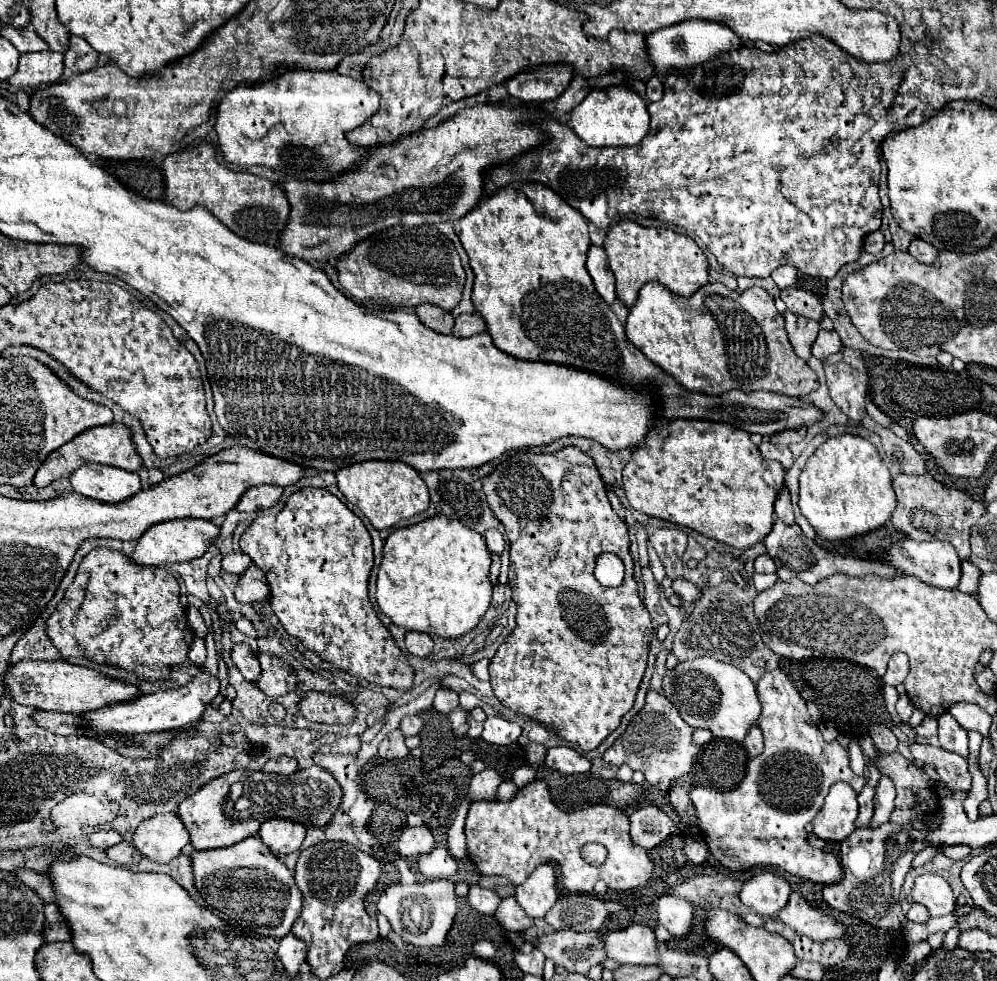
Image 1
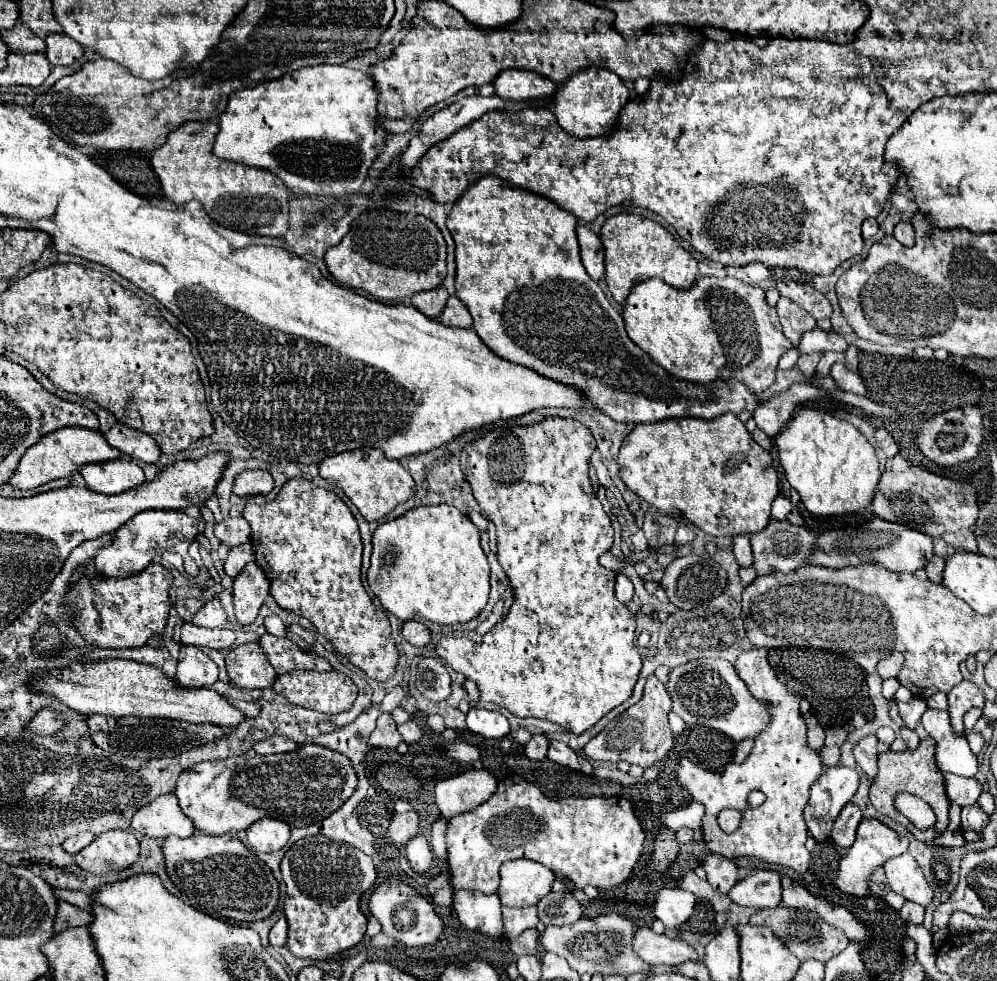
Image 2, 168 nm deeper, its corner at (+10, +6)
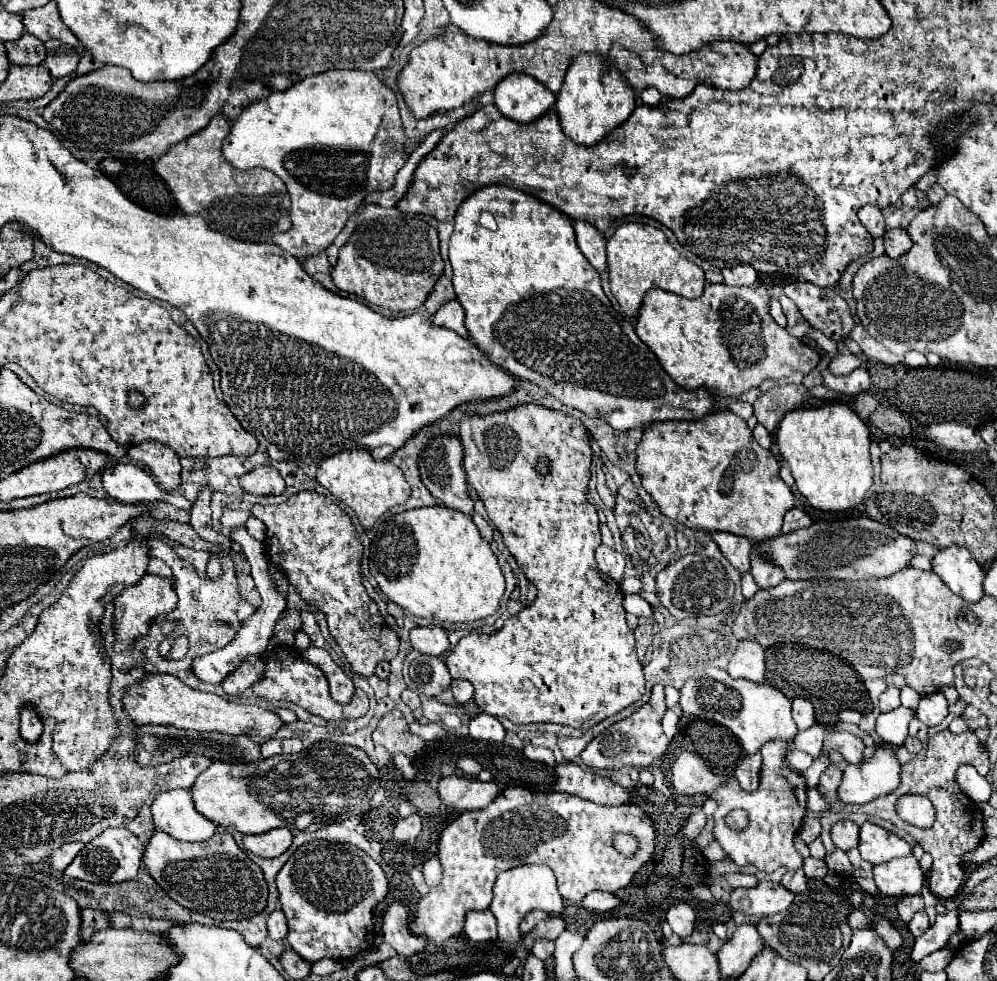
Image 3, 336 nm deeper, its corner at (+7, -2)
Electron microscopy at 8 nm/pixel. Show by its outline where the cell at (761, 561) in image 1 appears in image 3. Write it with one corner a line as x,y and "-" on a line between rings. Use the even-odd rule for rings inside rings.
712,533
712,537
718,543
718,547
724,553
724,557
740,573
750,571
750,551
752,551
752,543
746,537
732,535
732,533

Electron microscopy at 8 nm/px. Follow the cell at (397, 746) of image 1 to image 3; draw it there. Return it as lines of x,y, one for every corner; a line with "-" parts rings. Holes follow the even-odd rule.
398,709
386,713
380,719
376,731
372,733
372,739
376,745
386,747
386,751
392,755
406,753
408,757
416,757
416,753
422,751
422,747
424,747
424,741
420,737
410,735
408,723

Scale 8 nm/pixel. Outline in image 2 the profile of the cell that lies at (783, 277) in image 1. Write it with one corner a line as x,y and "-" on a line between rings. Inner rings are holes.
747,263
743,269
745,269
745,273
749,275
749,279
753,283
759,283
759,281
769,277
769,269
765,265
761,265
761,263

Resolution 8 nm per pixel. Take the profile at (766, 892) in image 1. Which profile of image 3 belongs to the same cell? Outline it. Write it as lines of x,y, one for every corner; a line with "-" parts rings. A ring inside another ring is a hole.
760,881
750,889
736,889
730,893
730,907
744,915
776,915
786,911
794,901
794,895
780,883

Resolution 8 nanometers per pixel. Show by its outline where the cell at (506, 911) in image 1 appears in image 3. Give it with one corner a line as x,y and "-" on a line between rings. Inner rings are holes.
532,911
532,913
528,913
528,915
522,919
522,923
520,923
520,931
522,931
522,933
532,931
532,927
536,927
536,923
538,923
538,921
544,921
546,917
548,917
546,911

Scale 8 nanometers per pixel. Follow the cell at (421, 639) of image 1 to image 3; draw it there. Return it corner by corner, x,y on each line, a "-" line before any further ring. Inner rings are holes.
428,625
428,627
414,627
408,635
412,647
424,655
442,655
450,643
446,637
446,631
438,625

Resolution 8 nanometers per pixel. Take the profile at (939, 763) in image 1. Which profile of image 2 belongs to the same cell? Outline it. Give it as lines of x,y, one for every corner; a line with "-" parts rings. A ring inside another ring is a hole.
945,773
945,787
947,787
949,799
959,807
977,805
981,795
981,783
977,779
961,779
957,775

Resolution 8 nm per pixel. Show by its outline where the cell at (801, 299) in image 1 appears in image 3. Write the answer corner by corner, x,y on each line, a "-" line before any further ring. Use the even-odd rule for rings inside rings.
794,281
784,287
786,297
790,297
806,321
822,331
824,335
840,341
848,337
854,327
854,319
846,301
834,293
832,287
818,287
808,281

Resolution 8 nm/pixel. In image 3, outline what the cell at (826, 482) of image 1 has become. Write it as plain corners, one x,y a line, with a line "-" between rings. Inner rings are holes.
830,403
816,409
794,409
778,425
776,443
782,459
790,465
798,491
818,511
846,511
864,501
866,491
872,487
872,461
870,461
870,433
862,419
842,403

